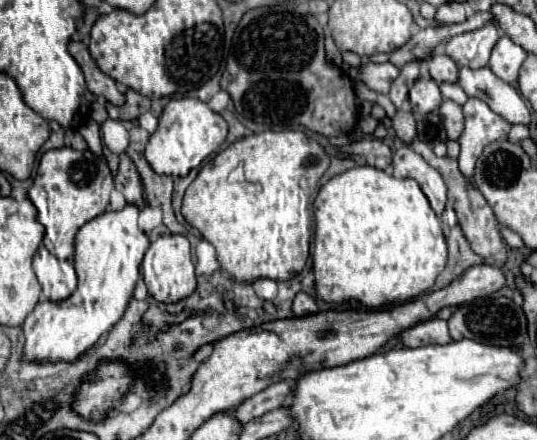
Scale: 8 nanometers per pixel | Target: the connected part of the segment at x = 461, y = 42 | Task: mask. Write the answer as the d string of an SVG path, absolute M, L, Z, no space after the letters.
M494 22L490 26L482 26L478 30L454 36L446 46L444 52L458 64L468 68L484 68L488 66L490 52L496 46L500 34Z

